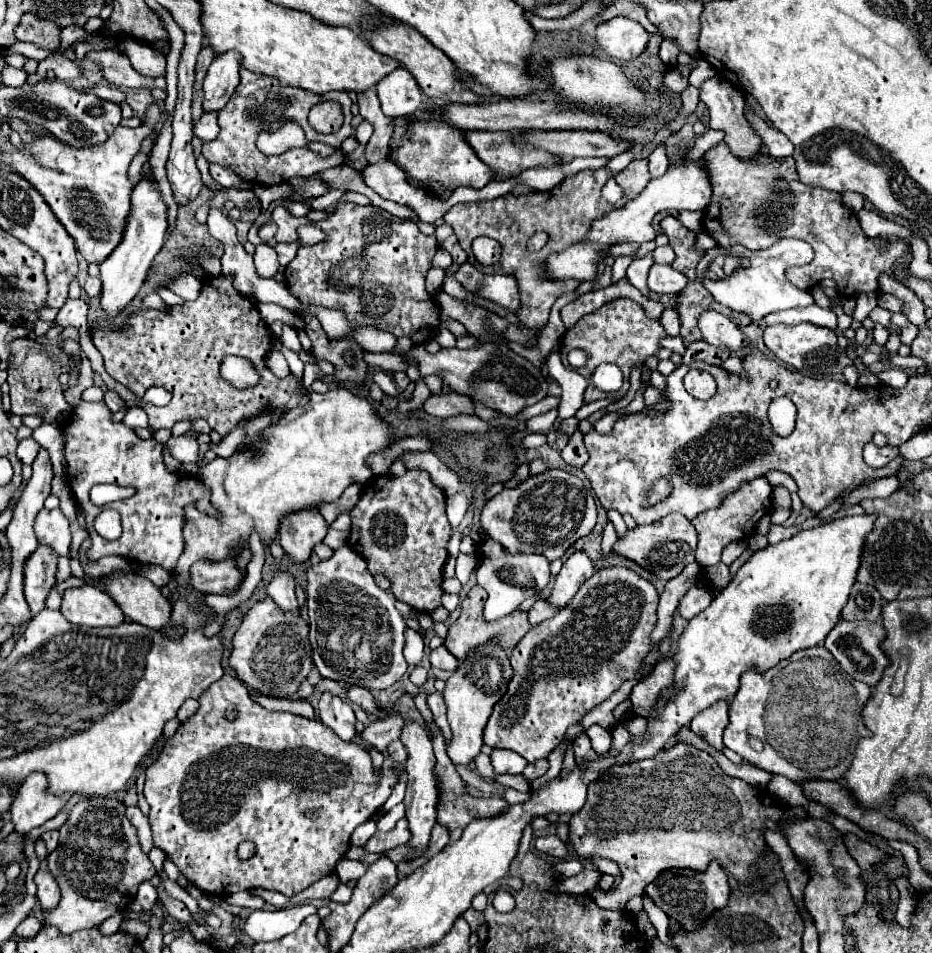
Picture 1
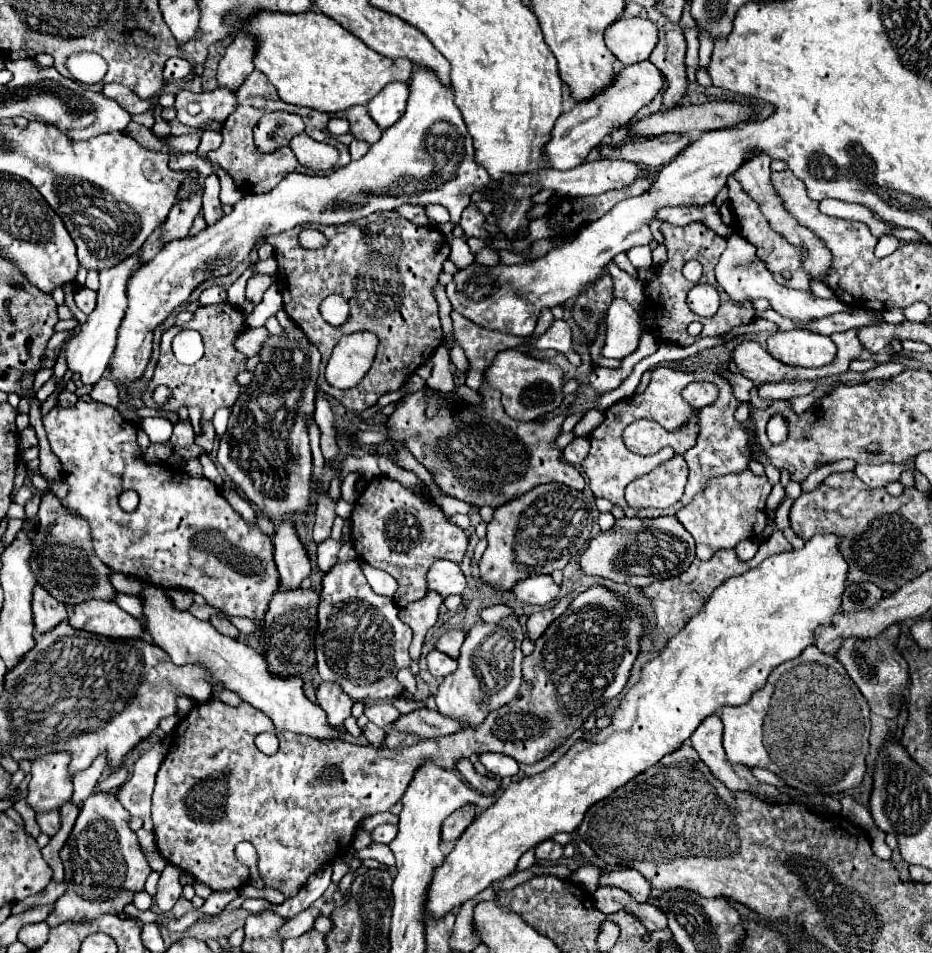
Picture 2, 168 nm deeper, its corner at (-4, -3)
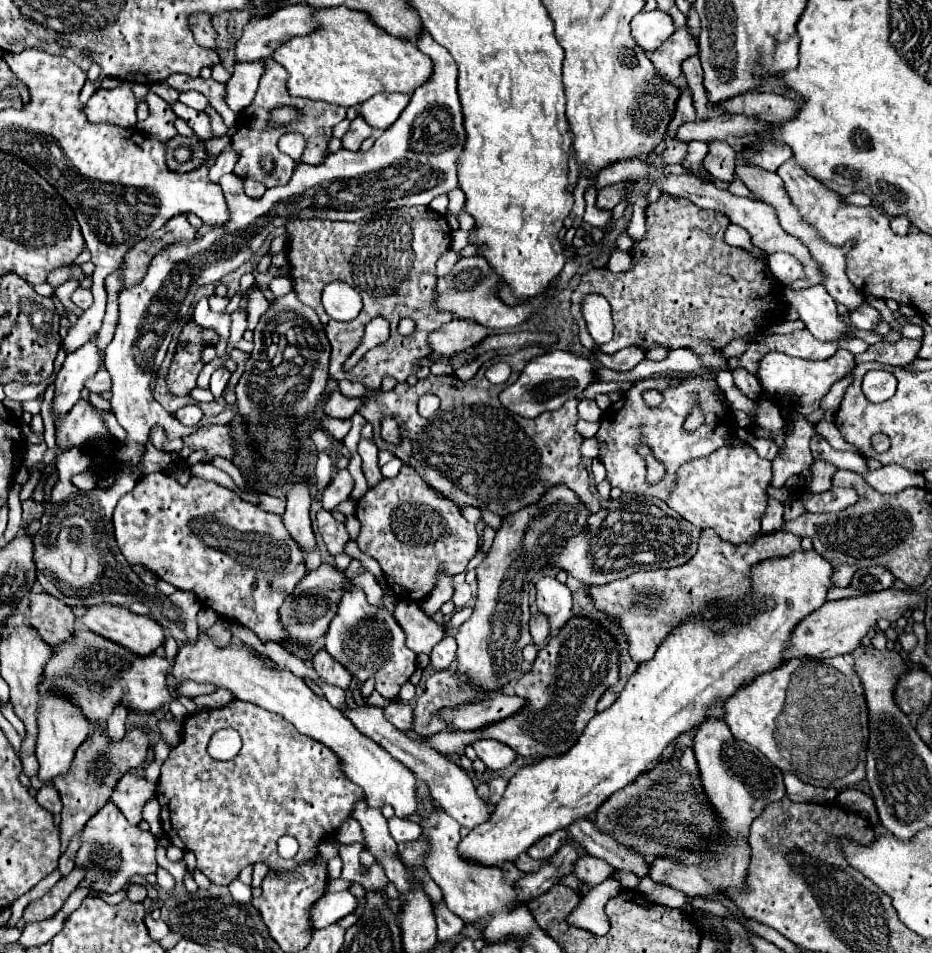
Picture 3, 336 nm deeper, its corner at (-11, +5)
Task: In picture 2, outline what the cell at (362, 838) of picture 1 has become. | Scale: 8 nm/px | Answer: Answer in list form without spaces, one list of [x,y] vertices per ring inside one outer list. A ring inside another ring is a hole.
[[[384,824],[384,826],[378,826],[378,828],[372,832],[372,840],[374,840],[374,842],[382,842],[382,844],[390,844],[390,842],[396,838],[396,832],[398,832],[396,826]]]

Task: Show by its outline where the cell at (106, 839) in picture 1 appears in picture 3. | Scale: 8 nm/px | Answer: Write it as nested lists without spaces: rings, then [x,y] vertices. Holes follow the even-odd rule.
[[[107,802],[105,808],[101,808],[99,814],[95,814],[85,824],[81,836],[83,836],[83,844],[77,852],[75,864],[85,868],[85,880],[79,884],[79,888],[91,886],[93,892],[115,894],[129,882],[131,876],[135,874],[147,876],[157,870],[157,862],[155,862],[157,836],[141,830],[139,826],[131,826],[127,818],[121,814],[121,810],[113,806],[113,802]]]

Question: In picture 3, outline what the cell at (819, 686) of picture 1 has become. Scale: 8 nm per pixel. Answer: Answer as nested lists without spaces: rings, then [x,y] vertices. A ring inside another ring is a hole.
[[[843,656],[825,660],[793,658],[775,670],[757,676],[729,698],[725,704],[725,722],[737,740],[755,746],[781,772],[789,772],[805,784],[843,790],[865,780],[865,750],[869,738],[867,704],[861,680]]]

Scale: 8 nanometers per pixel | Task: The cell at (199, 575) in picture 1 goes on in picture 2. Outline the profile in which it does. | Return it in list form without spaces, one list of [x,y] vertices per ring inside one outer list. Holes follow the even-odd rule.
[[[78,400],[72,408],[54,406],[42,422],[50,448],[62,462],[64,482],[70,486],[62,504],[72,510],[74,516],[88,522],[94,554],[106,562],[110,570],[136,576],[138,580],[160,588],[182,588],[202,594],[210,606],[224,610],[226,614],[262,622],[268,602],[278,590],[272,538],[262,534],[258,526],[250,526],[238,512],[234,512],[214,482],[208,478],[192,478],[170,464],[162,466],[158,462],[146,462],[136,442],[136,426],[126,422],[112,406]],[[122,490],[136,490],[140,494],[140,504],[132,514],[118,506],[118,494]]]

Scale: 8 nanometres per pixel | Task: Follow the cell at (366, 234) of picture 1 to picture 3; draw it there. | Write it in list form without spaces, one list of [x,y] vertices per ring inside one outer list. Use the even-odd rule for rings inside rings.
[[[413,206],[413,208],[401,208],[401,210],[385,210],[379,216],[373,218],[363,218],[357,222],[333,222],[333,220],[319,220],[319,218],[311,218],[311,220],[293,220],[289,222],[287,230],[291,232],[291,240],[287,244],[287,256],[289,256],[289,264],[291,264],[291,280],[293,280],[293,288],[299,294],[299,300],[305,302],[307,306],[311,306],[317,316],[321,318],[327,338],[331,342],[331,364],[329,364],[329,374],[335,380],[353,380],[353,382],[361,382],[365,384],[365,388],[375,390],[381,388],[381,380],[383,376],[393,376],[397,382],[405,382],[409,374],[417,374],[419,366],[415,366],[417,360],[427,358],[429,356],[429,344],[427,344],[427,336],[441,328],[445,322],[453,320],[453,314],[441,314],[433,308],[435,304],[435,262],[439,260],[439,256],[449,248],[451,244],[451,228],[445,220],[445,216],[435,214],[431,208],[425,206]],[[329,282],[347,282],[349,286],[353,286],[361,298],[363,298],[363,310],[361,314],[351,320],[351,322],[335,322],[327,316],[327,312],[323,310],[321,304],[321,292]],[[375,316],[381,316],[385,320],[389,320],[391,324],[391,336],[385,344],[379,344],[377,348],[373,348],[371,352],[367,352],[361,360],[361,364],[357,364],[353,368],[353,372],[343,372],[343,364],[345,360],[353,354],[353,350],[357,350],[361,338],[363,338],[363,330],[367,326],[369,320],[373,320]],[[401,318],[411,318],[415,322],[415,330],[409,336],[401,336],[397,334],[397,324]]]

